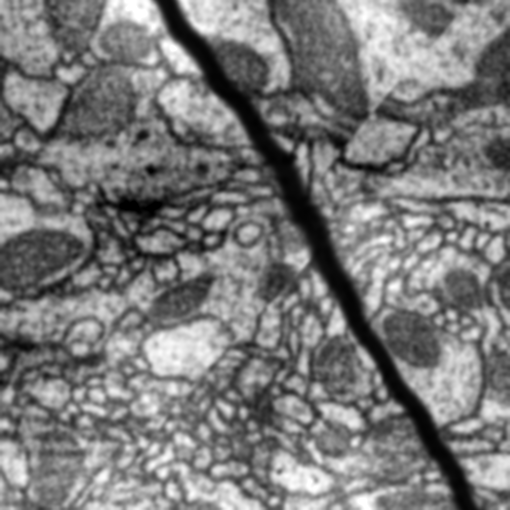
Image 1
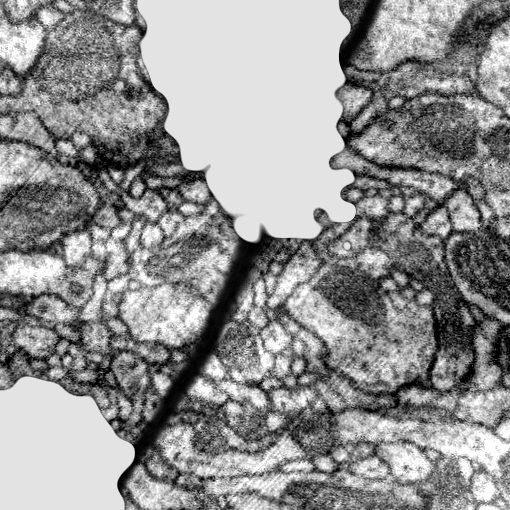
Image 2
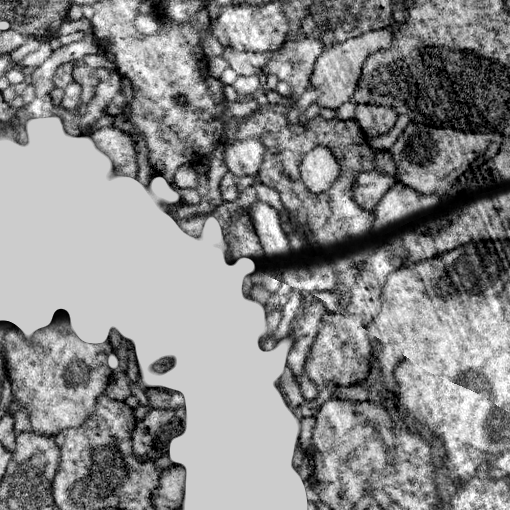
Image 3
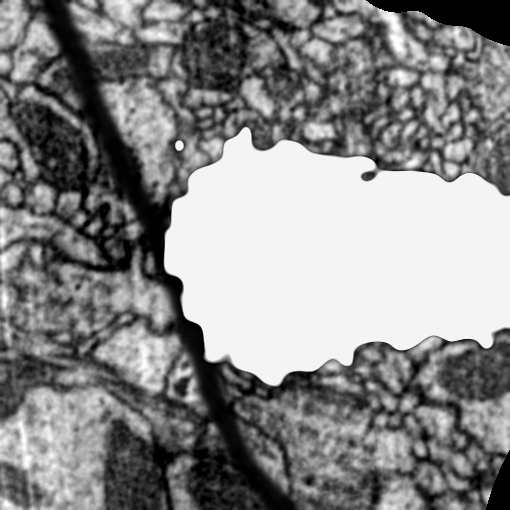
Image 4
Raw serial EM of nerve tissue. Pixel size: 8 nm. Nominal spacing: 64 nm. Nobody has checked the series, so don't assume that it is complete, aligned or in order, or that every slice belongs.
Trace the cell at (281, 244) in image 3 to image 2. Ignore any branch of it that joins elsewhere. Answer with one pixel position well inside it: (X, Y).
(198, 191)

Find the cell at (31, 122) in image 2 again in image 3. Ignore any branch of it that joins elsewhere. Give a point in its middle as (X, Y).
(258, 28)

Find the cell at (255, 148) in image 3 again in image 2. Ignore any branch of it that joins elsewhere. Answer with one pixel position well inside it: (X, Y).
(152, 205)

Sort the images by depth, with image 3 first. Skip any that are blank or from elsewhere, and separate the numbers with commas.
3, 4, 1, 2

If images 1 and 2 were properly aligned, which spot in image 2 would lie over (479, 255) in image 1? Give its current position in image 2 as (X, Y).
(424, 224)

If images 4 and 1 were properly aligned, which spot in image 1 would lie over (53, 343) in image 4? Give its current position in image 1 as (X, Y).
(456, 123)

